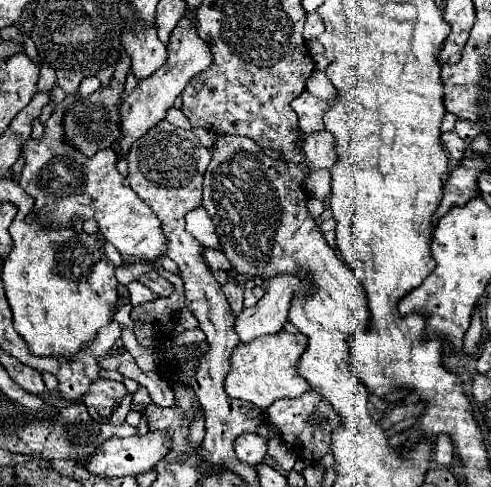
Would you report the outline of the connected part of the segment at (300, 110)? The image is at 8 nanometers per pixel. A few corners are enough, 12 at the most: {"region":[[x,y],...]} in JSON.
{"region":[[303,91],[291,101],[303,135],[323,131],[329,103]]}

